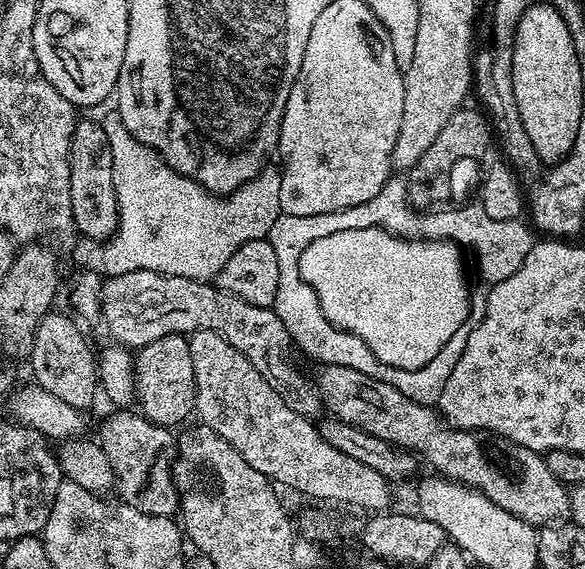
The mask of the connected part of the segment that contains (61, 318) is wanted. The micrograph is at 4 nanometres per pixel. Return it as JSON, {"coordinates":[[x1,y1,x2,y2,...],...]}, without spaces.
{"coordinates":[[48,312,37,324,33,348,29,355,31,374,35,377,32,379,34,385,45,388,45,392,61,396,65,404,73,404,77,409,86,411,87,406,94,404,95,393,98,395,101,390,97,354,94,349,91,351,86,336,79,331,80,323,70,313,55,313]]}

